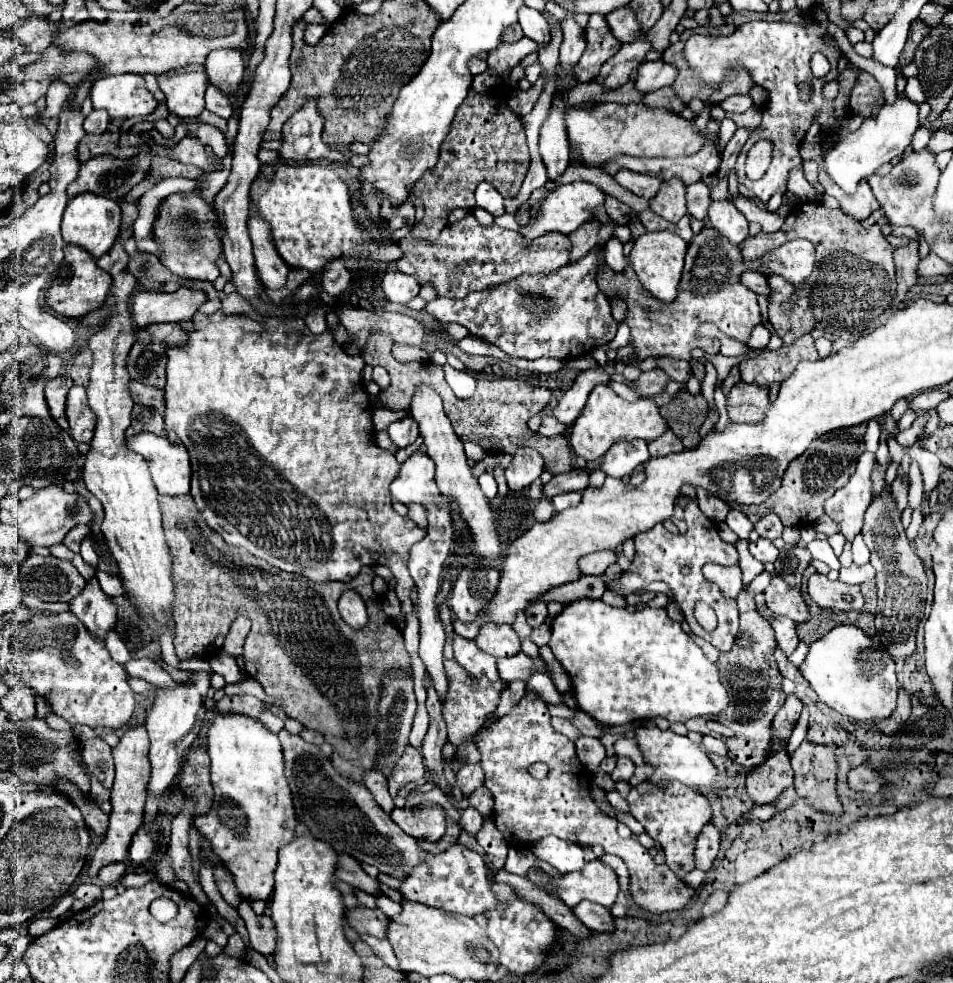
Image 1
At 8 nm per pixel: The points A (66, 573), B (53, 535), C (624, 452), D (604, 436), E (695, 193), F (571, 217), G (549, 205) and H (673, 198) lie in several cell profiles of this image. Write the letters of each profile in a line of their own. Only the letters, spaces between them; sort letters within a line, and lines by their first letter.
A
B
C
D
E
F G
H

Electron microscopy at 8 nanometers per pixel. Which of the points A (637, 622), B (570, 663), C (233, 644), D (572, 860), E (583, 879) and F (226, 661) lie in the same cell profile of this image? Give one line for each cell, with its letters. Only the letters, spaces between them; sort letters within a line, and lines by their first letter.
A B
C
D
E
F

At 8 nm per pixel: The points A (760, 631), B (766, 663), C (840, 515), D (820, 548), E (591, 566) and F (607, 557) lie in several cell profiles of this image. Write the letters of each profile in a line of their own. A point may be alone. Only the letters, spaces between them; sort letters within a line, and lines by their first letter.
A B
C
D
E F

